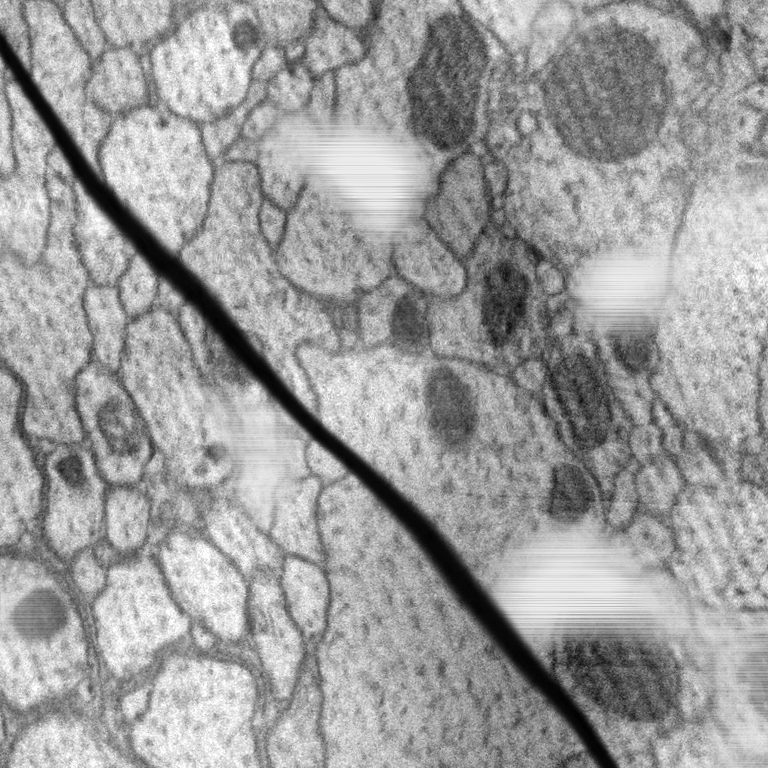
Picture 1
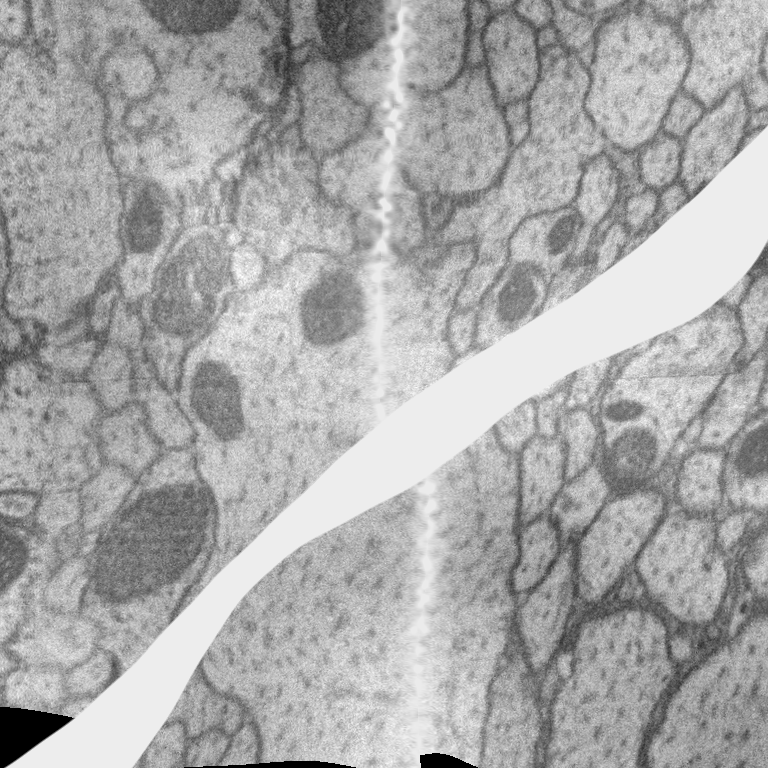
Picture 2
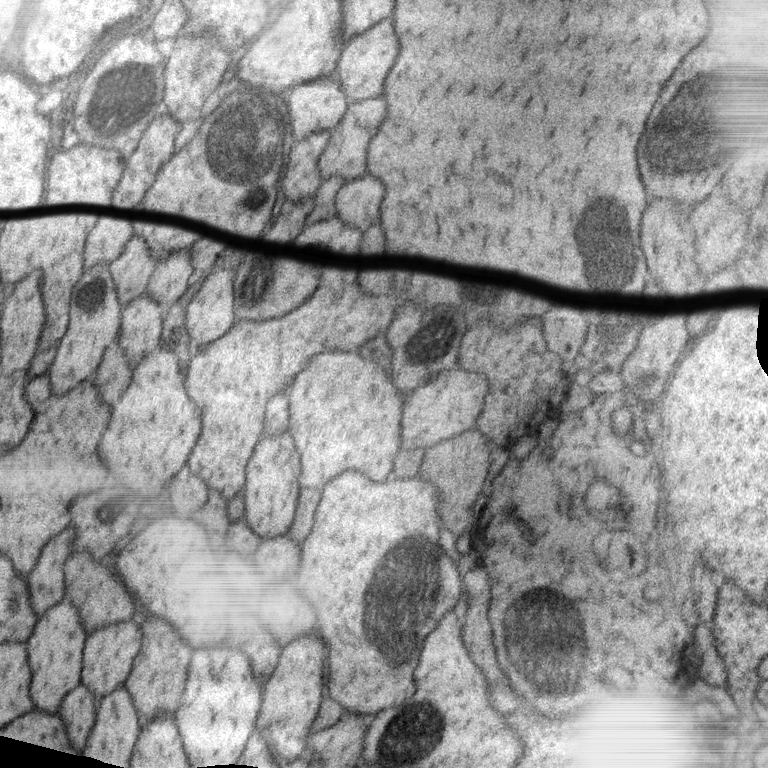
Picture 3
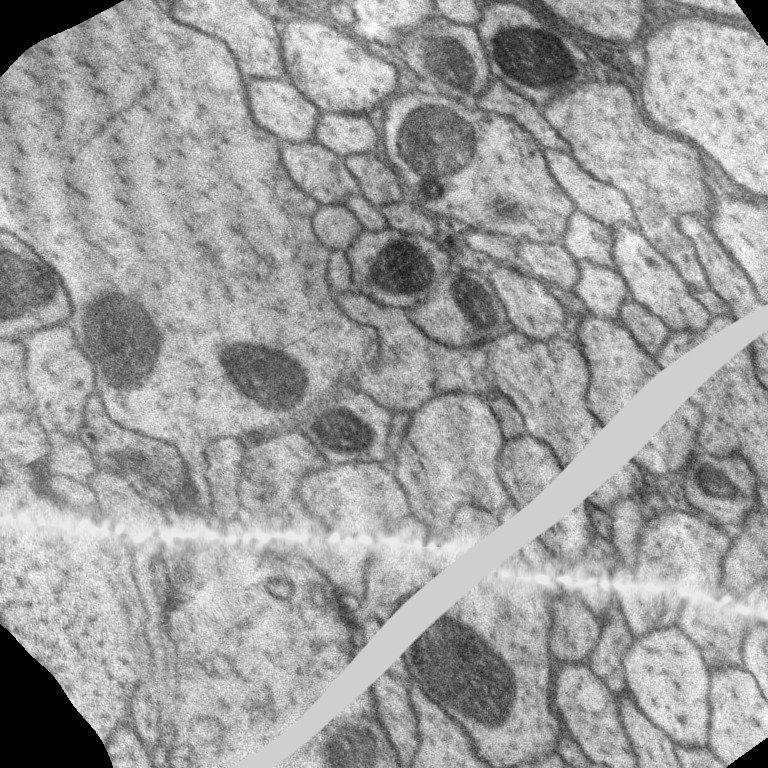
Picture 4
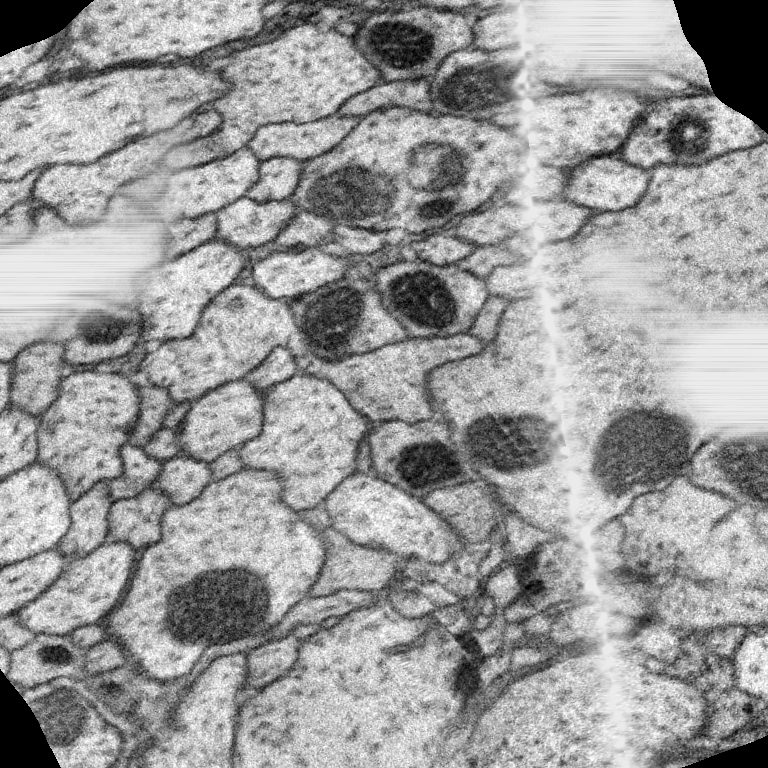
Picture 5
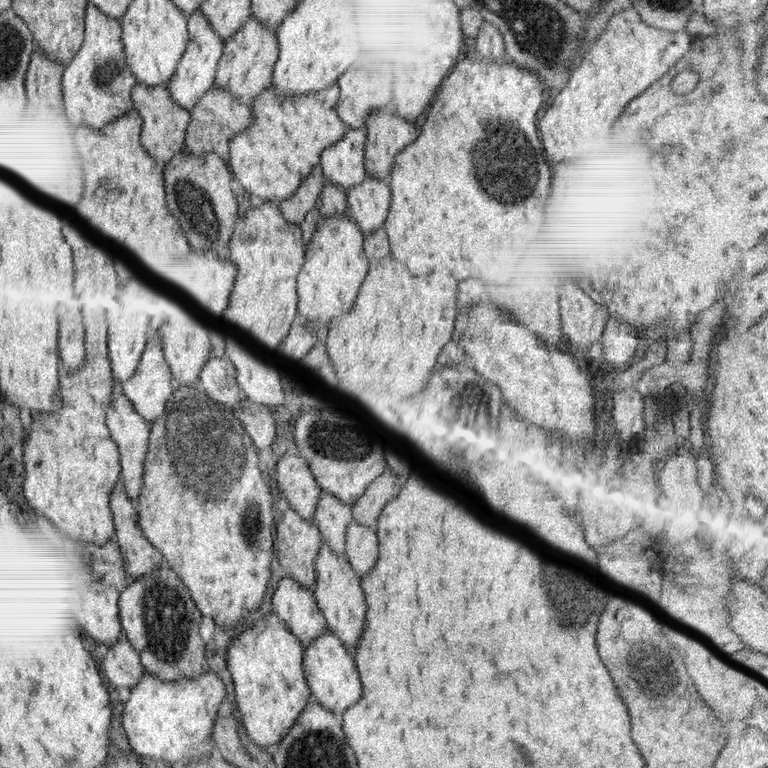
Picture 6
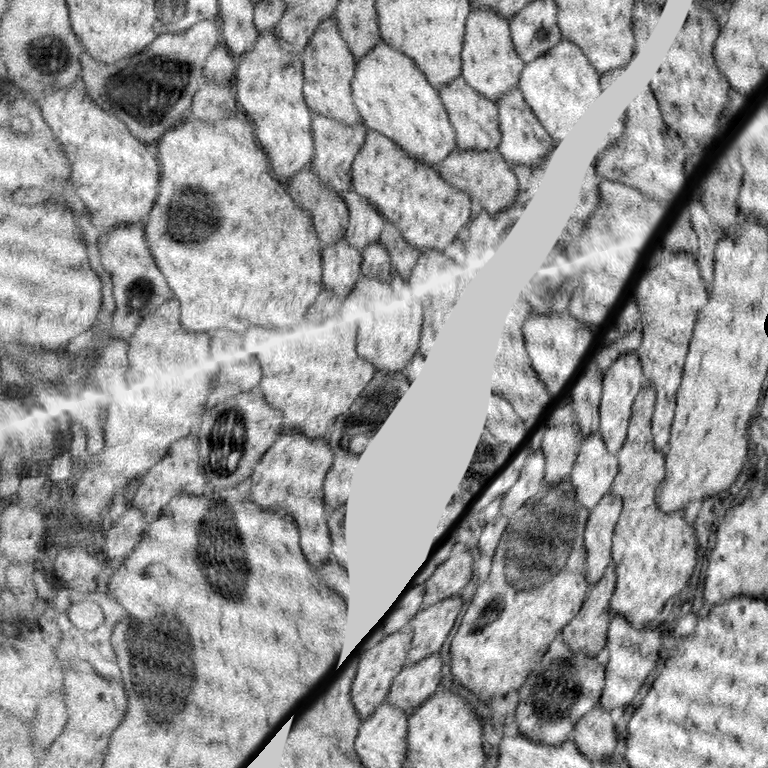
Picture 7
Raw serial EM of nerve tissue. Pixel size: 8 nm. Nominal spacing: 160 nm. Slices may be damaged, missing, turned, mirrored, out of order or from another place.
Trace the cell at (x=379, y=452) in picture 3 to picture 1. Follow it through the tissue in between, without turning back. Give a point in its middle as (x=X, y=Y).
(x=332, y=249)

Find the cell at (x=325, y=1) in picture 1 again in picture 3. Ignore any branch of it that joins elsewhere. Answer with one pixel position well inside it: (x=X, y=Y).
(x=288, y=705)

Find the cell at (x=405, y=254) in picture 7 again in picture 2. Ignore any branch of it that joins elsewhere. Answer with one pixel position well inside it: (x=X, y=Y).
(x=578, y=31)

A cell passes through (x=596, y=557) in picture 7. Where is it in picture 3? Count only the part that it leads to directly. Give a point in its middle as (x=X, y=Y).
(x=105, y=240)

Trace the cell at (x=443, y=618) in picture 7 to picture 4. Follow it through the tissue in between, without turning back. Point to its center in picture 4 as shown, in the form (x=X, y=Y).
(x=380, y=183)

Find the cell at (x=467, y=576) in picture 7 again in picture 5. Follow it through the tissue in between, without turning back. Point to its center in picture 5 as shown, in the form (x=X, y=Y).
(x=441, y=250)

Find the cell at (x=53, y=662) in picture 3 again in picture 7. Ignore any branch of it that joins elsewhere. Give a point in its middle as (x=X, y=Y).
(x=564, y=88)

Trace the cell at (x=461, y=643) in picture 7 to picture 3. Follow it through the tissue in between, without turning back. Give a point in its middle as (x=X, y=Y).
(x=219, y=191)

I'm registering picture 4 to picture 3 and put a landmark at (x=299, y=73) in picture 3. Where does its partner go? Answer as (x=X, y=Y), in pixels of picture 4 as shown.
(x=367, y=102)

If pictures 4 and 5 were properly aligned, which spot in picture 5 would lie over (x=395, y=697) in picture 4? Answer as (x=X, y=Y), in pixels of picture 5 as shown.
(x=248, y=659)

